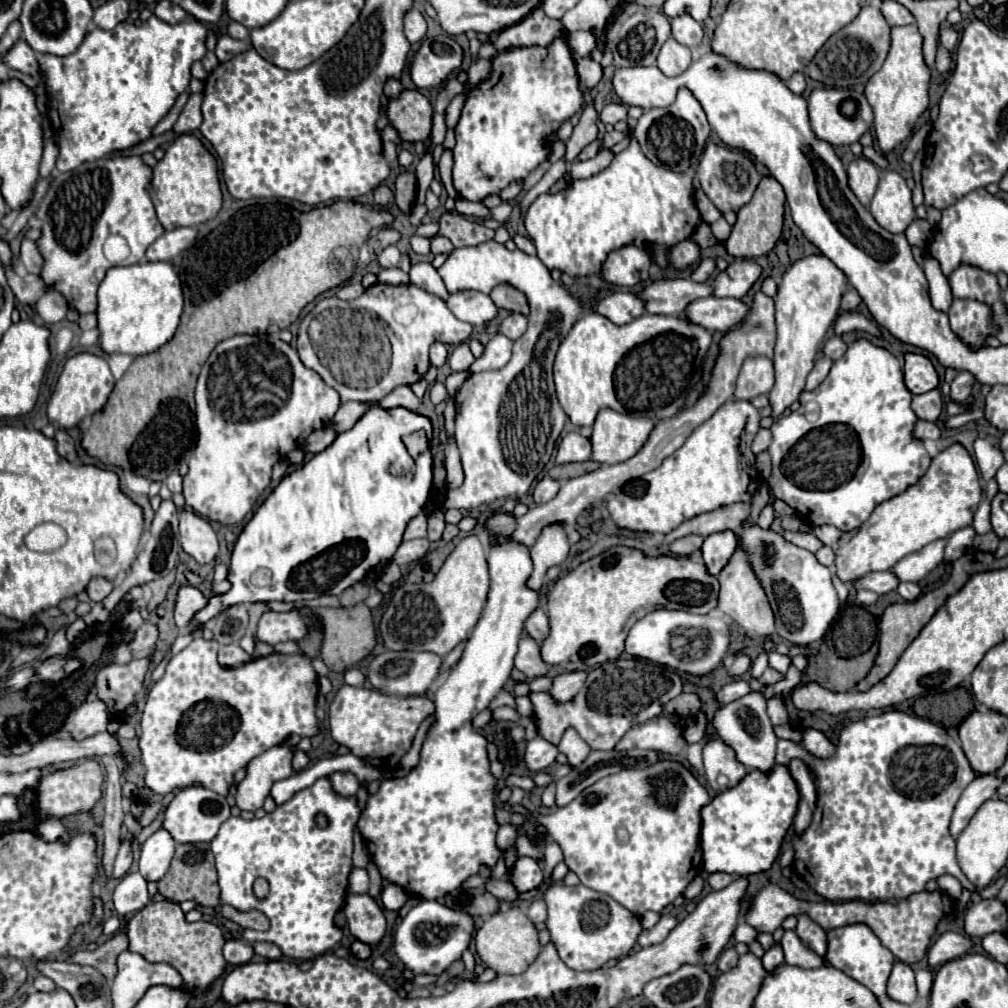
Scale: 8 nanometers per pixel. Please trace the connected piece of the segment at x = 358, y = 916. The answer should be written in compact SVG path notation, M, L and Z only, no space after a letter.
M349 894L343 912L347 916L349 930L357 940L375 946L383 938L385 916L379 904L369 894Z

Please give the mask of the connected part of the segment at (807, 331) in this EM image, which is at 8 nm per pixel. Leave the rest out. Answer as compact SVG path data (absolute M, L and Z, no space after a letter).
M805 256L785 270L775 294L775 318L777 318L777 346L775 346L775 386L769 392L769 404L773 418L779 418L805 388L805 378L813 368L815 354L829 326L839 314L841 296L847 288L847 276L827 256Z

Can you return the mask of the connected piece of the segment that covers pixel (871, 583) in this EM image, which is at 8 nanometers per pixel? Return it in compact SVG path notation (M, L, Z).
M885 570L885 572L869 572L869 574L861 576L861 578L857 578L855 582L851 582L853 588L871 590L875 594L887 594L887 592L895 590L897 584L899 584L899 580L889 570Z

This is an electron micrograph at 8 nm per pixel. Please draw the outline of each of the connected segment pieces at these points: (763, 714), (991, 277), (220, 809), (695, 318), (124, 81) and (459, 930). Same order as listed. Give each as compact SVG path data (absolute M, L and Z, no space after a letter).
M749 692L725 706L719 706L711 718L711 726L715 728L717 738L721 738L729 748L733 748L735 758L747 770L769 772L775 766L775 750L777 736L773 732L773 724L767 716L767 700L761 692Z
M959 266L949 276L949 284L953 288L955 298L977 300L981 304L987 304L995 314L1001 314L1005 310L997 276L991 272L985 272L973 266Z
M185 788L175 794L175 798L165 808L165 818L161 828L165 828L175 842L211 842L219 832L219 826L229 818L229 804L223 796L207 788Z
M697 298L687 310L685 318L709 332L727 332L737 326L747 314L747 306L737 298Z
M151 16L147 24L137 28L135 24L121 22L113 32L93 28L87 32L85 40L77 52L69 56L37 54L41 70L47 74L47 96L49 96L49 120L59 144L57 170L67 172L75 166L91 160L99 160L111 152L131 148L141 140L151 136L153 126L165 118L165 114L175 104L175 98L189 86L191 80L191 62L201 60L207 54L207 26L189 20L179 24L167 24L157 16Z
M421 900L397 926L393 936L393 950L405 964L405 968L413 974L439 976L469 948L473 932L475 922L467 912L451 910L437 900Z

